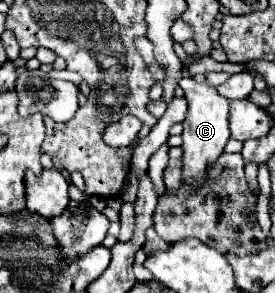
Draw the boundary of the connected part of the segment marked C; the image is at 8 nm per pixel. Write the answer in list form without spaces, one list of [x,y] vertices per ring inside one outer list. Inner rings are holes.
[[[187,78],[179,84],[185,90],[187,100],[187,118],[183,120],[183,182],[189,182],[193,186],[199,186],[205,178],[205,168],[209,162],[213,162],[225,148],[229,140],[229,100],[225,100],[217,88],[209,86],[207,82],[199,84],[199,90],[187,90]]]

